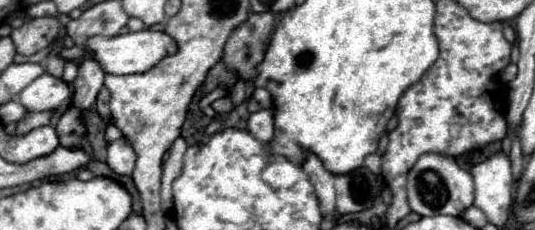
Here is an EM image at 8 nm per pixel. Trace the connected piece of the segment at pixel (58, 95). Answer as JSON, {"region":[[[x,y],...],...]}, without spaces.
{"region":[[[45,73],[19,93],[19,103],[27,111],[53,111],[71,103],[71,89],[63,79]]]}

